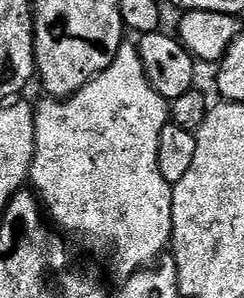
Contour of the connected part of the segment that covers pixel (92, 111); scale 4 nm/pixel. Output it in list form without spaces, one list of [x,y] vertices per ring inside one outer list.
[[[126,40],[118,48],[118,56],[97,78],[92,78],[76,94],[71,94],[68,98],[57,100],[50,97],[43,99],[44,103],[35,107],[34,113],[34,160],[32,161],[32,172],[30,175],[30,186],[40,205],[46,211],[47,217],[53,223],[57,222],[68,234],[77,234],[80,238],[88,238],[92,246],[101,246],[104,254],[108,257],[108,262],[112,265],[112,270],[120,280],[129,278],[131,274],[137,274],[146,266],[151,266],[169,249],[172,240],[172,187],[173,183],[167,182],[162,176],[162,171],[158,169],[158,136],[162,128],[170,121],[170,102],[163,98],[146,80],[146,72],[142,68],[142,58],[140,47],[135,41]]]

